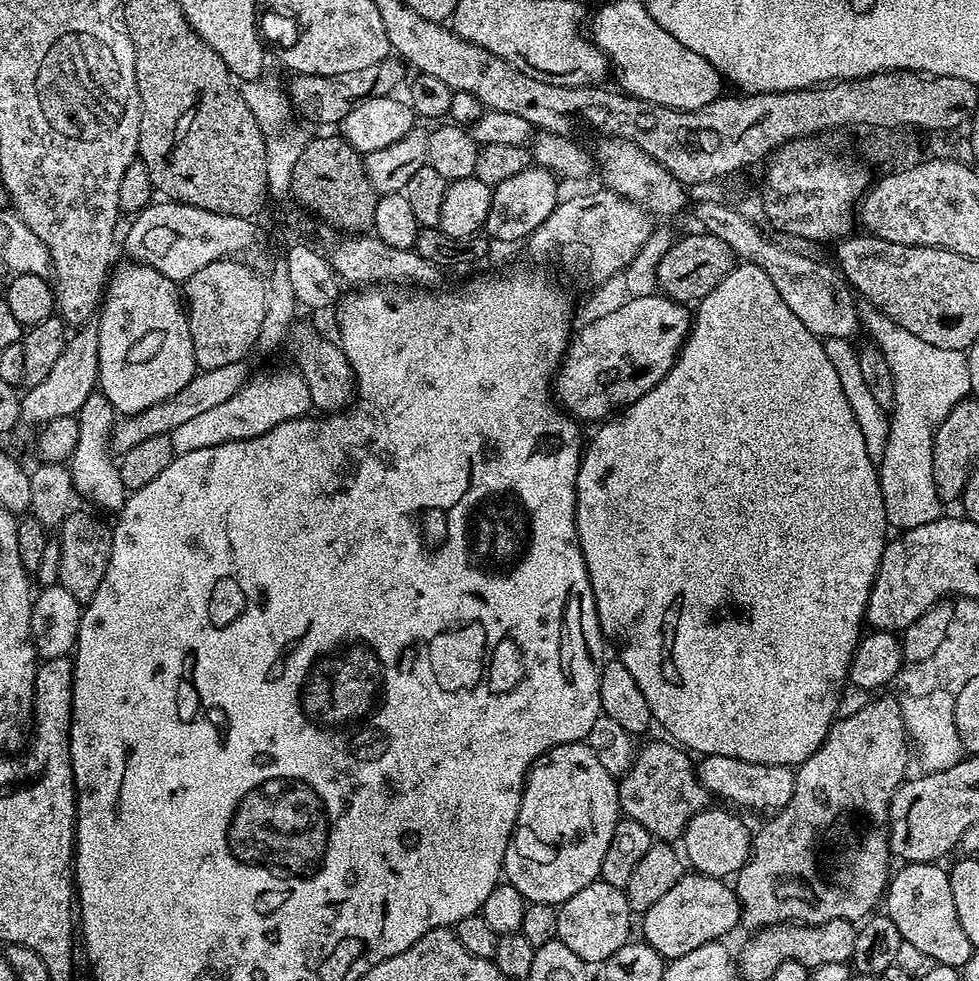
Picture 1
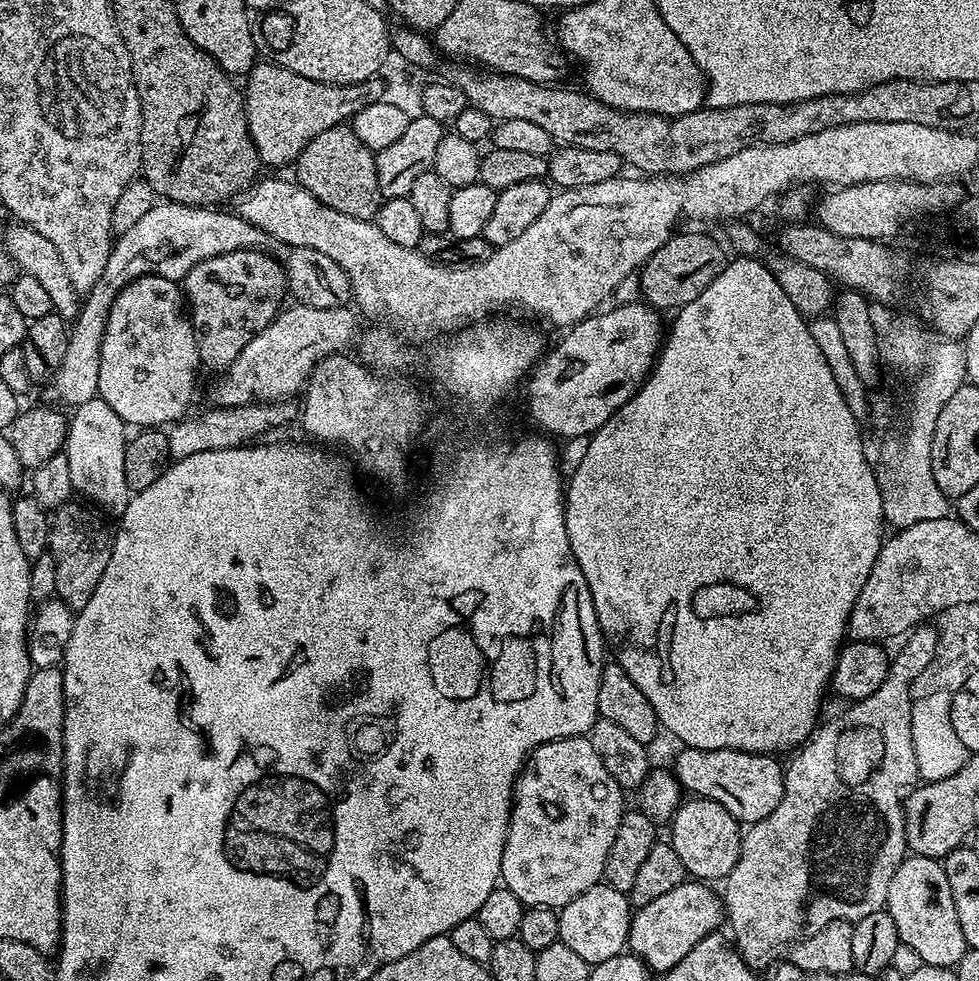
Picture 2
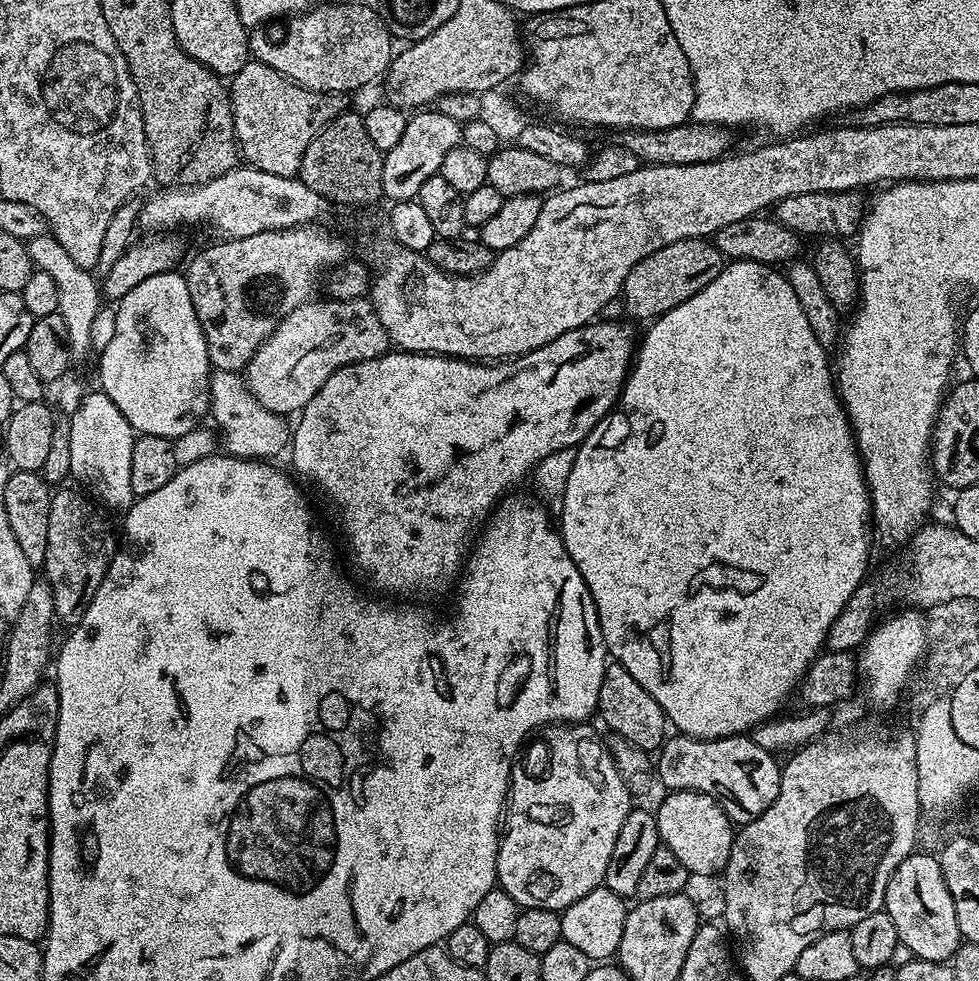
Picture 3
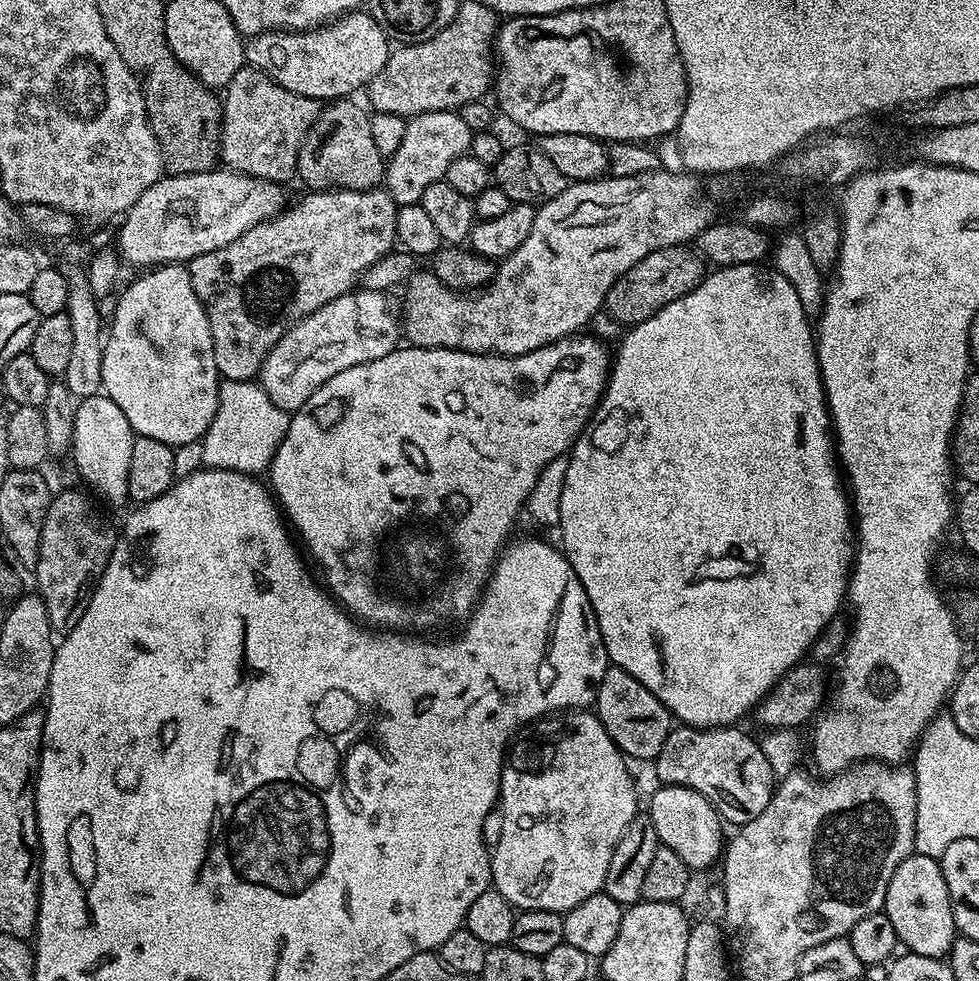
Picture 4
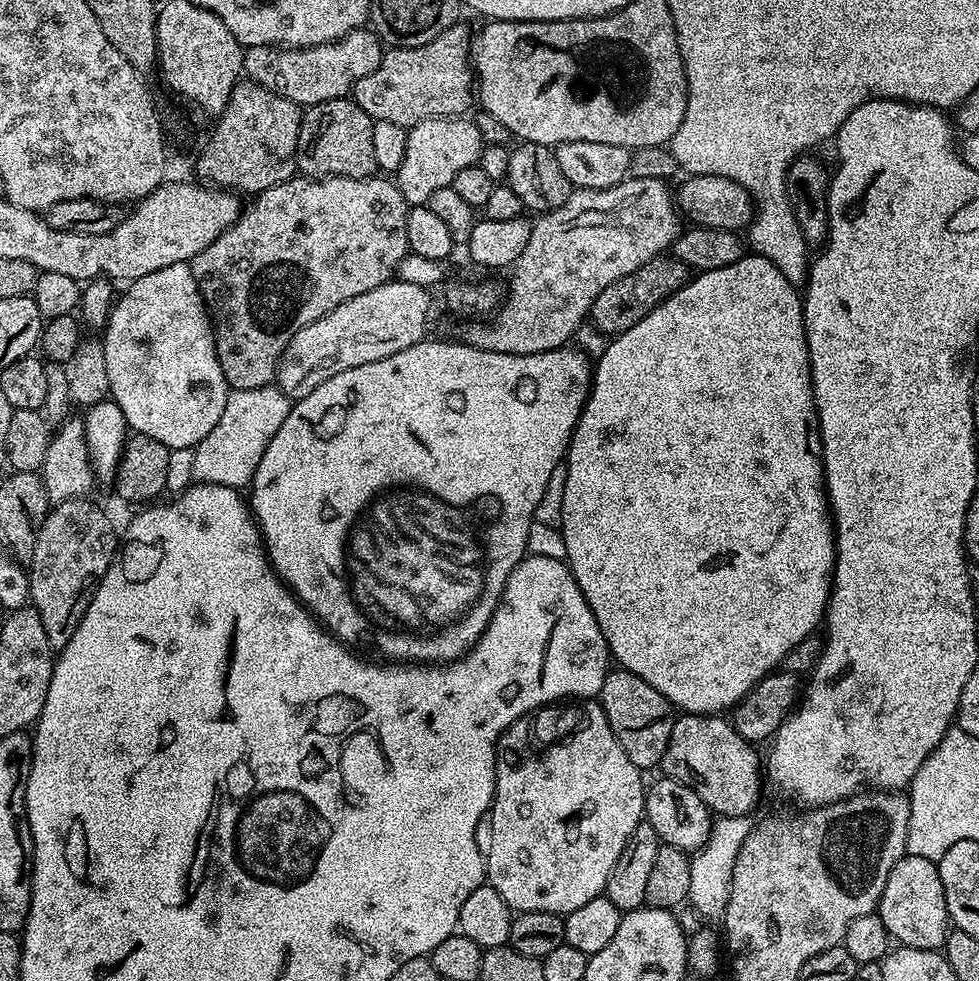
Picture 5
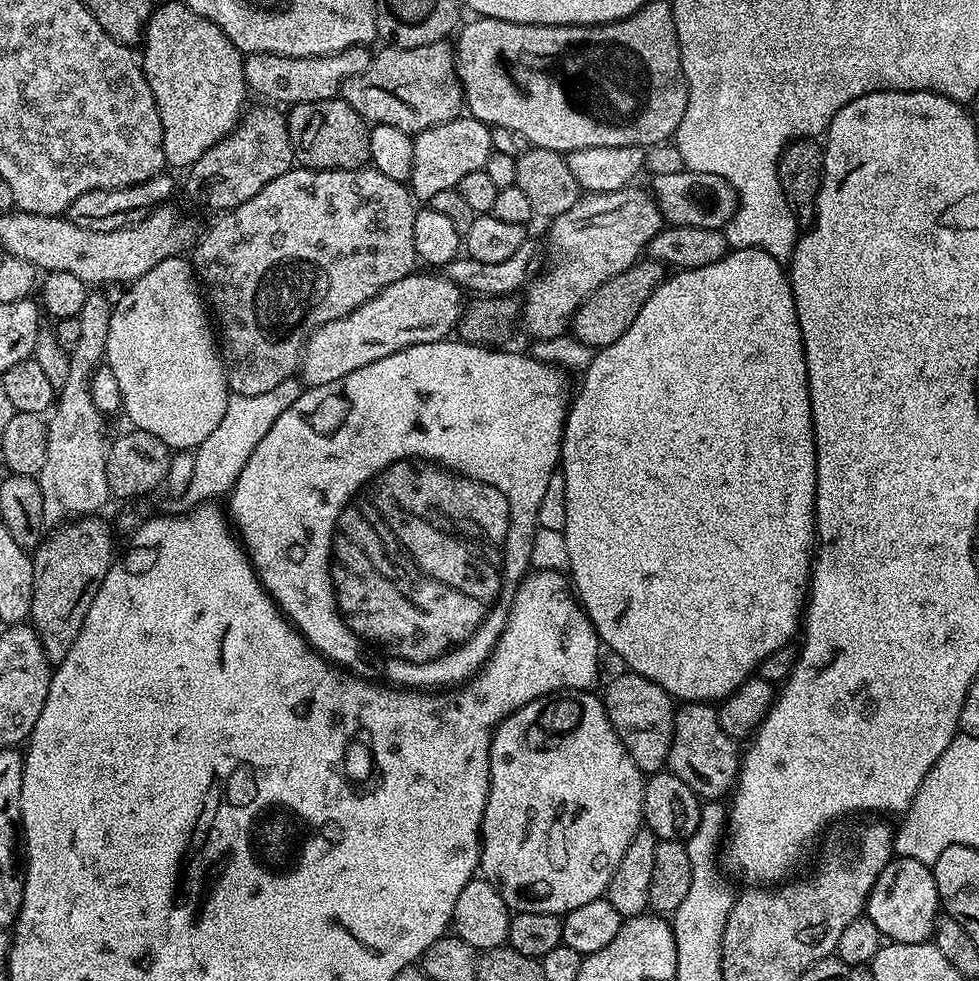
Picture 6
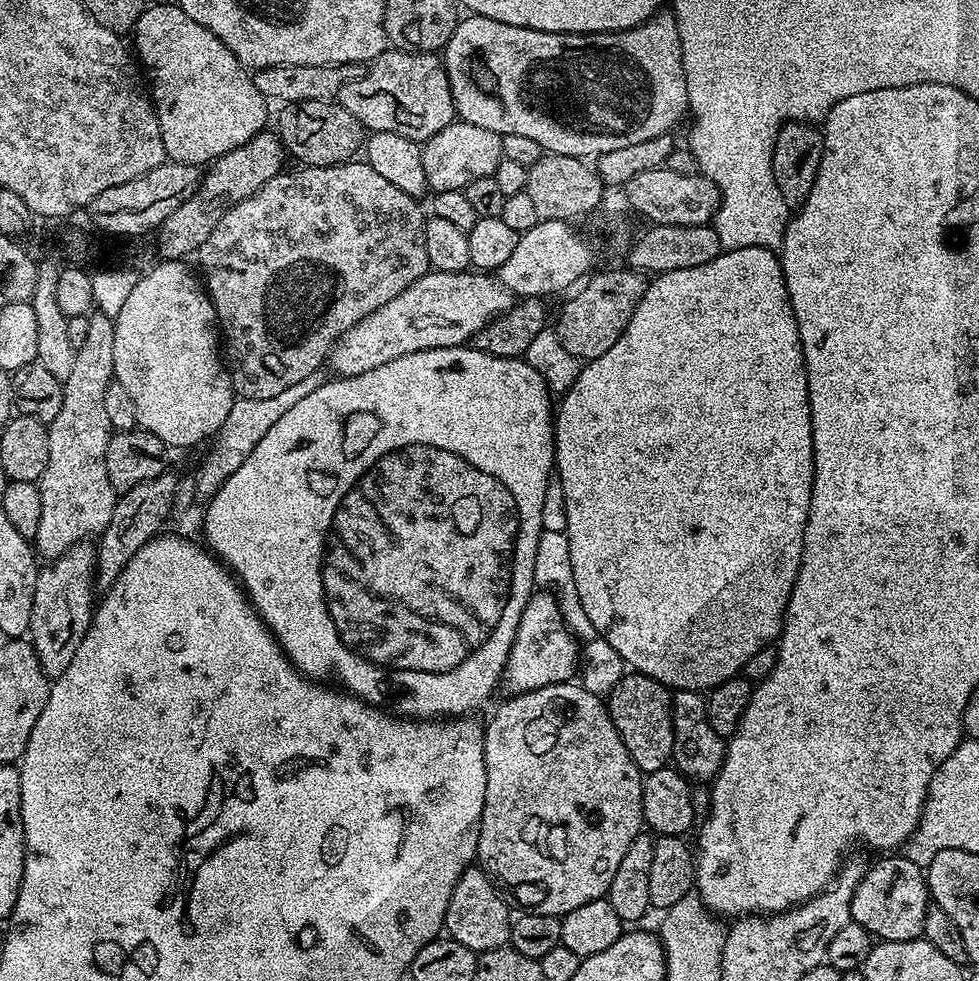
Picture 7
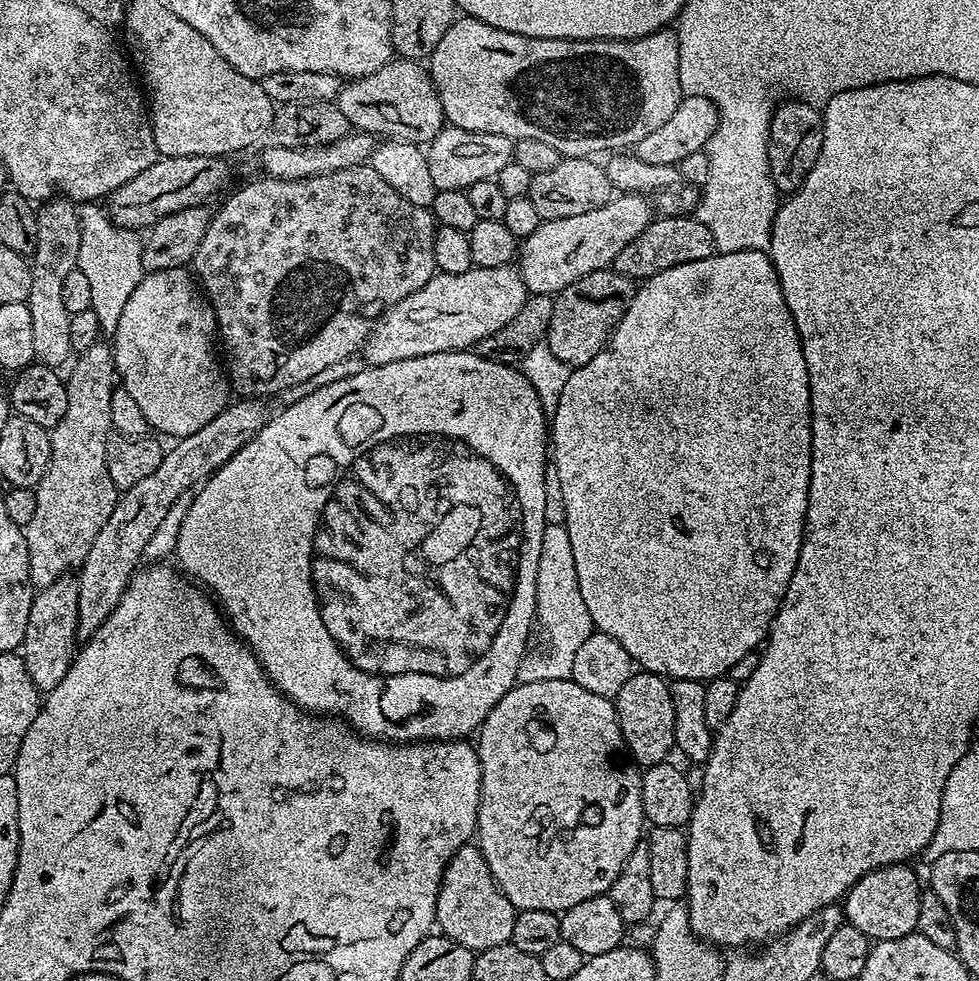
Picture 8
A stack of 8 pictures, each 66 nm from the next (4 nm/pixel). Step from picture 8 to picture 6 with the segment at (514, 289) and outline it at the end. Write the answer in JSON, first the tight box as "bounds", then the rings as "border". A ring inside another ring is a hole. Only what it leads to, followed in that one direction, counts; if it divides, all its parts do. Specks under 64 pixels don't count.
{"bounds":[298,274,466,386],"border":[[[413,274],[394,282],[349,316],[318,329],[304,345],[298,369],[299,375],[304,375],[303,383],[308,386],[329,384],[398,350],[449,339],[457,331],[466,311],[465,293],[443,274],[420,275]]]}

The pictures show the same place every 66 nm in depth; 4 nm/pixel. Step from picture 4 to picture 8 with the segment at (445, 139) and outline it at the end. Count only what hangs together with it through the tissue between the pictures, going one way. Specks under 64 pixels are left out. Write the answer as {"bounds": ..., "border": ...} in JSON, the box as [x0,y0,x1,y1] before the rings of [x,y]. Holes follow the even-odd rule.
{"bounds":[426,126,514,192],"border":[[[445,126],[426,151],[430,162],[430,174],[434,178],[437,192],[442,190],[467,190],[474,182],[495,180],[502,166],[512,163],[512,146],[514,141],[502,134],[482,134],[474,130],[462,130]]]}

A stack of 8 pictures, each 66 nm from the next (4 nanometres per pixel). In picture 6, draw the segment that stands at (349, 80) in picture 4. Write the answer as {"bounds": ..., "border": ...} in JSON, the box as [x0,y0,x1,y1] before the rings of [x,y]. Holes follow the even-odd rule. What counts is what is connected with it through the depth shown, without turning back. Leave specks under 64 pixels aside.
{"bounds":[244,47,373,106],"border":[[[367,47],[347,48],[341,52],[335,52],[332,56],[307,56],[306,58],[294,58],[293,56],[279,56],[278,54],[258,54],[253,52],[244,57],[244,77],[249,89],[260,96],[265,96],[265,101],[275,102],[280,106],[291,106],[302,102],[318,102],[319,100],[333,99],[339,93],[340,88],[346,82],[346,78],[354,78],[354,74],[362,74],[366,66],[372,61],[373,53]]]}

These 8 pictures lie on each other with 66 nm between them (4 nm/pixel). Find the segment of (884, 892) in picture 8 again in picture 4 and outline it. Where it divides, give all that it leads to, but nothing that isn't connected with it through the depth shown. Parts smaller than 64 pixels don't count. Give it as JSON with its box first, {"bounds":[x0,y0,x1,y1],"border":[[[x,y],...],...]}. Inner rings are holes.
{"bounds":[882,854,958,958],"border":[[[913,854],[901,862],[898,870],[894,870],[894,878],[890,878],[890,886],[886,886],[882,911],[890,918],[897,941],[909,952],[944,958],[956,941],[958,933],[950,906],[950,890],[946,890],[944,870],[935,856]]]}

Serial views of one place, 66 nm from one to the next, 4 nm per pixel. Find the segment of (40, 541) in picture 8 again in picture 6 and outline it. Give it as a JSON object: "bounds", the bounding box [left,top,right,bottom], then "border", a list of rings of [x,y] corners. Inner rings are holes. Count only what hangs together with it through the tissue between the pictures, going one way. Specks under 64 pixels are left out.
{"bounds":[38,291,113,526],"border":[[[89,291],[86,303],[76,315],[79,337],[68,352],[66,384],[59,388],[54,411],[46,420],[46,462],[42,462],[38,479],[42,490],[42,514],[48,526],[59,526],[81,516],[99,513],[99,508],[110,500],[106,482],[106,417],[98,410],[98,406],[94,406],[94,398],[90,398],[90,378],[105,359],[106,338],[110,338],[112,317],[113,301],[107,300],[100,292],[103,291]]]}

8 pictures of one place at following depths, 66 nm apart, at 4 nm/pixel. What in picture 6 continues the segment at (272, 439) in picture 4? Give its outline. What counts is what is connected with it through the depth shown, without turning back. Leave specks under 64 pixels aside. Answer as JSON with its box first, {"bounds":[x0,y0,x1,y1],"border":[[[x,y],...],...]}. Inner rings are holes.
{"bounds":[180,379,303,510],"border":[[[297,379],[280,382],[278,386],[266,394],[238,395],[233,393],[227,402],[226,413],[223,414],[218,427],[202,442],[193,456],[195,458],[193,477],[180,498],[184,508],[191,510],[199,504],[213,501],[216,496],[223,497],[236,484],[238,475],[246,466],[254,448],[262,442],[270,427],[278,420],[283,411],[288,410],[301,396],[303,387]]]}

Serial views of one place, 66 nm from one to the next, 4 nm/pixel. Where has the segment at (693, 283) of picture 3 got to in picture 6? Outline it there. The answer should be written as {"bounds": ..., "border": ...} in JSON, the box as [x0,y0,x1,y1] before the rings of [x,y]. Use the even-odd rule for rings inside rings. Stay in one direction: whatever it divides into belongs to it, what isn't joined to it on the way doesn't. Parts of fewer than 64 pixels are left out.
{"bounds":[570,258,666,350],"border":[[[651,258],[641,259],[614,278],[607,280],[598,290],[594,290],[578,306],[570,321],[570,332],[577,336],[586,347],[599,350],[610,346],[610,342],[618,342],[626,330],[630,330],[630,322],[638,318],[638,310],[646,306],[646,298],[654,294],[654,290],[666,279],[665,265],[657,264]]]}

